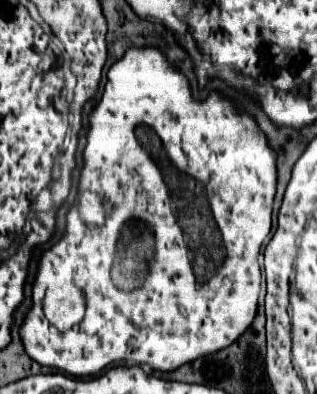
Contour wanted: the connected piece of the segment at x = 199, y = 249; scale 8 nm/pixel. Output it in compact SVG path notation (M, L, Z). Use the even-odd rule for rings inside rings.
M131 47L131 49L125 51L123 59L117 61L107 71L103 97L101 97L99 105L93 109L93 113L89 115L89 123L91 123L91 127L89 127L89 133L87 133L87 147L85 147L85 153L83 153L85 167L83 167L83 175L81 175L81 182L79 182L78 186L78 196L82 190L99 193L105 199L105 207L107 207L106 221L101 227L99 225L85 225L81 221L81 217L79 217L76 200L71 206L69 215L67 215L67 233L65 233L65 237L59 243L55 243L53 249L45 251L43 257L59 257L59 259L63 259L63 257L79 257L79 251L81 251L81 257L83 257L83 253L87 251L87 257L91 261L97 259L97 261L103 263L103 267L101 267L103 273L105 273L105 267L107 267L109 281L117 289L121 289L121 293L113 293L113 289L109 289L109 293L97 293L97 297L93 297L93 301L89 301L89 317L85 317L87 301L85 301L85 295L79 289L79 285L71 285L71 281L69 281L69 277L65 277L65 273L57 273L57 277L55 275L43 277L45 269L41 269L37 279L35 279L35 285L33 285L33 309L27 315L27 319L25 319L25 323L21 325L21 331L19 331L29 357L33 357L41 365L57 367L57 369L67 371L71 375L83 377L83 375L95 375L95 373L99 373L101 369L105 369L107 365L111 365L115 361L135 361L139 365L143 365L143 363L151 365L155 371L173 371L183 363L189 363L189 361L193 361L197 357L209 355L209 353L213 353L213 351L217 351L221 347L231 345L251 325L251 321L253 321L253 317L257 313L257 297L259 297L261 289L261 267L257 259L259 259L261 253L263 239L271 231L271 205L273 205L273 197L275 197L277 169L275 169L273 151L267 145L265 135L261 133L261 129L257 127L257 123L249 115L237 115L235 107L231 105L231 101L219 97L217 93L211 93L207 97L207 101L195 101L191 97L191 89L189 89L187 79L179 71L175 71L167 63L165 55L159 53L159 49L155 49L155 47L143 47L143 49ZM163 159L177 159L177 164L172 161L176 169L175 173L169 173L169 181L165 181L165 175L163 175L163 167L161 167ZM46 291L48 291L48 294L57 291L57 296L46 296Z

